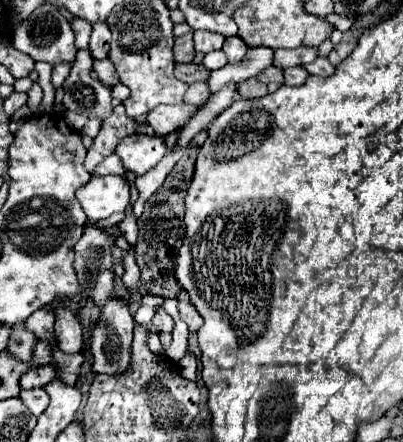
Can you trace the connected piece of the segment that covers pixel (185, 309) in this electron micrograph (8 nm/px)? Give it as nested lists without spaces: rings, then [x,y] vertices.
[[[187,298],[179,300],[179,316],[181,316],[181,320],[189,326],[191,332],[197,332],[197,328],[203,324],[203,318],[199,316],[199,312],[195,310],[195,306],[193,306],[191,300],[187,300]]]

